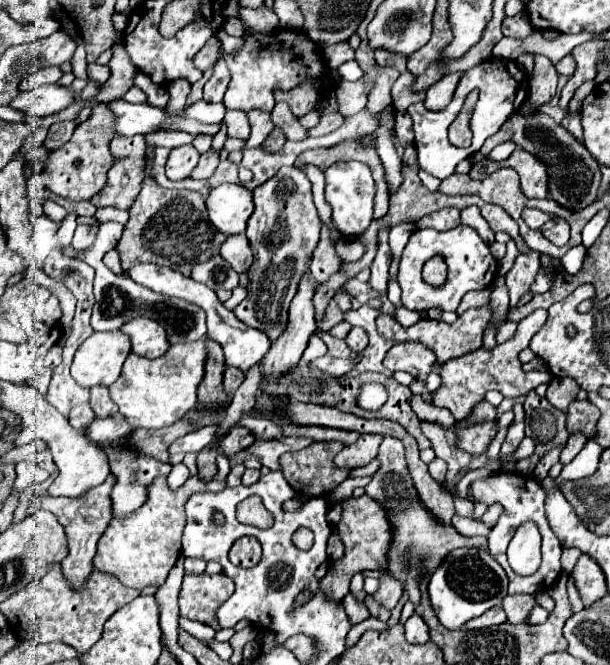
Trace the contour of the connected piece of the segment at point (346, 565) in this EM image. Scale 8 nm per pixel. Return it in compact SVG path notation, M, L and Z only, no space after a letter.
M363 494L359 498L351 496L347 500L343 500L341 506L343 506L343 518L337 524L337 532L345 544L345 558L333 562L327 576L319 582L319 590L323 590L329 600L345 598L345 594L349 590L349 580L355 572L387 568L387 550L389 550L389 542L391 542L391 526L385 516L385 510L375 500L371 500L367 494Z

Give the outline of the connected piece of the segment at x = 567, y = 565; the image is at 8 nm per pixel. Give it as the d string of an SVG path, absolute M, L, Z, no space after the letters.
M566 548L563 550L561 555L561 565L562 565L562 573L571 572L573 568L575 568L575 564L577 564L577 558L581 555L579 549L576 548Z

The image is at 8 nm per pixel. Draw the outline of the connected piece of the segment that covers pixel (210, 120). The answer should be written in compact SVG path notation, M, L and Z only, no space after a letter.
M199 100L199 102L195 102L183 110L183 118L197 120L203 124L219 124L223 120L223 114L225 114L223 103L212 104L205 102L205 100Z

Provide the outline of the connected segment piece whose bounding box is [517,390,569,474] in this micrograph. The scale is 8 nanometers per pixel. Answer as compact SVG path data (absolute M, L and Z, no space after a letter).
M531 390L525 396L525 434L533 438L535 452L527 460L517 462L517 472L519 474L531 474L533 468L539 464L539 460L553 448L565 446L569 432L565 426L565 414L557 408L553 408L547 398L537 396L535 390Z

